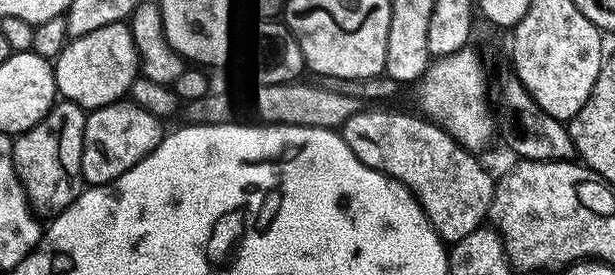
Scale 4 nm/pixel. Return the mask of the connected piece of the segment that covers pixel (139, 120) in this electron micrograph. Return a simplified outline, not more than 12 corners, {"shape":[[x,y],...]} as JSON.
{"shape":[[133,104],[89,111],[82,176],[106,186],[153,154],[163,123]]}

